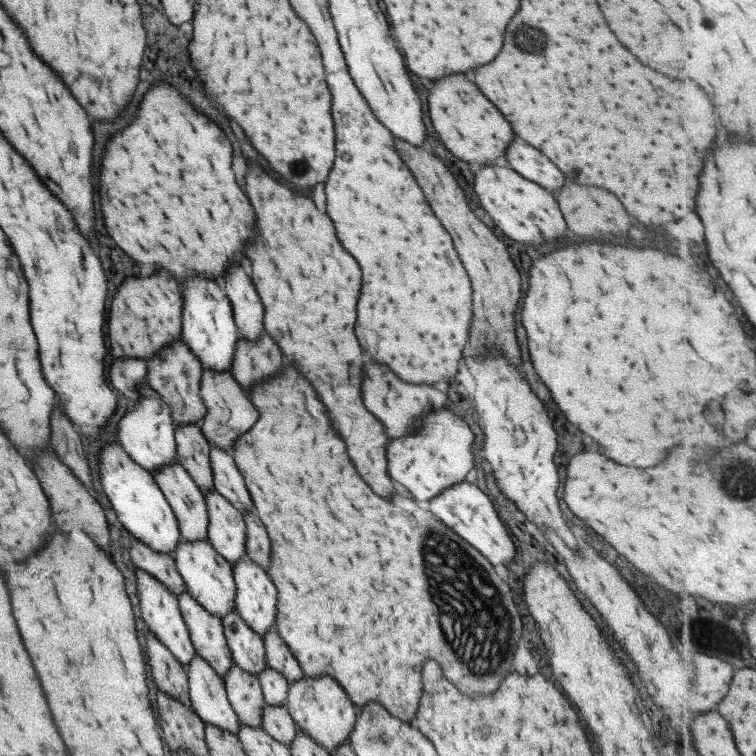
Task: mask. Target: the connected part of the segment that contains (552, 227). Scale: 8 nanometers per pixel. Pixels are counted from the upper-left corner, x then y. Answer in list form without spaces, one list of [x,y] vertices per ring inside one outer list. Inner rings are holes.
[[[504,163],[482,165],[474,175],[474,192],[494,224],[516,242],[544,244],[566,236],[566,222],[552,194],[546,194],[546,190],[536,182],[526,180],[512,167],[504,166]]]

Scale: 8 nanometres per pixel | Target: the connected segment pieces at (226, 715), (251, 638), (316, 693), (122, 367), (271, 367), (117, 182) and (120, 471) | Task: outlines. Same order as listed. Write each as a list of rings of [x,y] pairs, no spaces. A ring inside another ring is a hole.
[[[195,654],[186,672],[195,713],[206,725],[213,724],[237,735],[241,722],[229,703],[225,680],[199,654]]]
[[[235,608],[221,621],[233,662],[244,672],[260,674],[268,667],[262,636],[254,632],[249,624],[242,620]]]
[[[327,674],[315,678],[304,676],[290,684],[286,707],[296,723],[297,730],[307,734],[331,754],[349,740],[358,713],[358,708],[348,698],[348,694],[340,688],[338,682],[328,678]]]
[[[116,358],[110,369],[111,384],[126,399],[137,402],[141,396],[137,388],[147,380],[147,362],[143,359]]]
[[[263,330],[263,336],[258,340],[239,337],[230,371],[250,399],[250,390],[253,390],[255,384],[279,374],[283,370],[283,365],[284,359],[280,347]]]
[[[158,84],[148,90],[136,120],[106,144],[100,166],[100,208],[106,216],[108,234],[132,260],[156,270],[164,268],[178,280],[192,274],[206,278],[222,276],[232,262],[242,260],[246,242],[256,236],[254,210],[234,180],[230,140],[214,122],[194,112],[194,108],[168,84]]]
[[[119,441],[108,443],[100,455],[100,481],[118,520],[127,531],[156,552],[173,552],[181,541],[181,532],[172,507],[156,484],[153,473],[136,464]]]

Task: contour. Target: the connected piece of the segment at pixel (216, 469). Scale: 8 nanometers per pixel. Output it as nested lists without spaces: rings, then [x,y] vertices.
[[[210,444],[210,464],[215,490],[240,512],[252,512],[254,504],[246,490],[245,480],[236,466],[231,451],[221,450]]]

